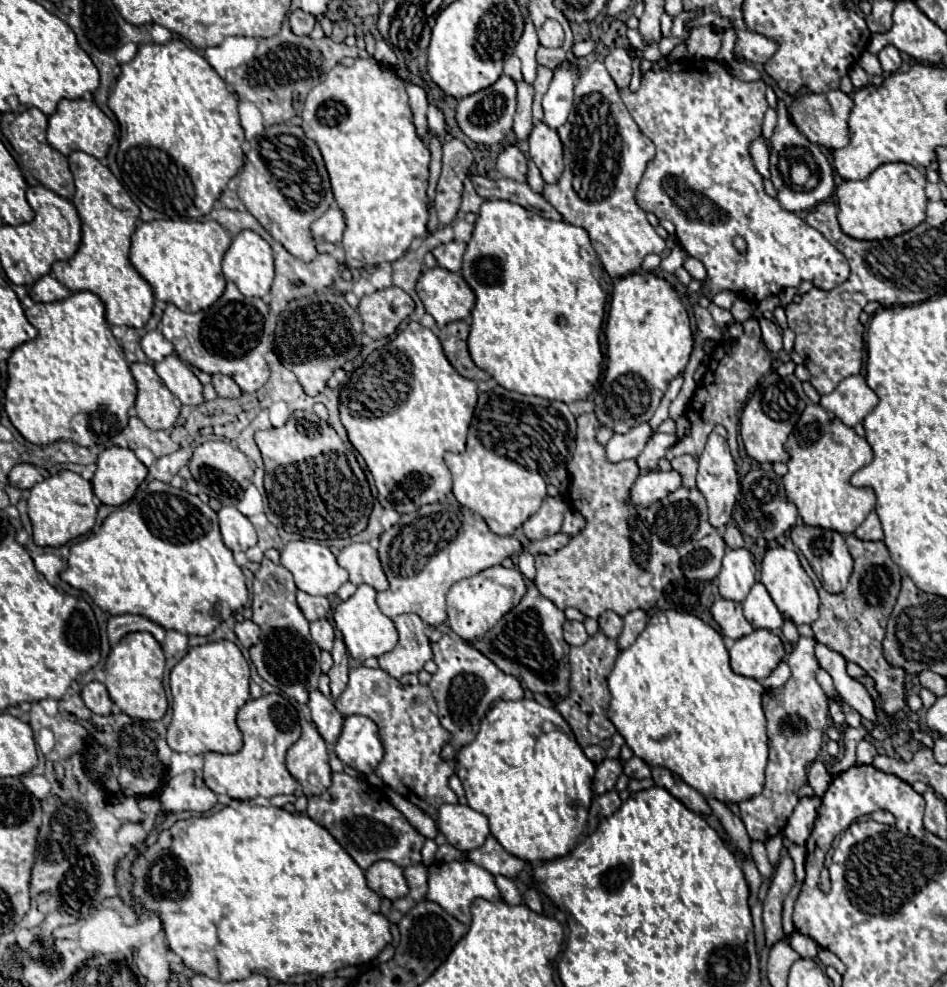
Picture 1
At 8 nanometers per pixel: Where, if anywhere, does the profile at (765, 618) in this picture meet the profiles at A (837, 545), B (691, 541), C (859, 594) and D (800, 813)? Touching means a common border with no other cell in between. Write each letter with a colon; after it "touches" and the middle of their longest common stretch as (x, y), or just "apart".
A: apart
B: apart
C: apart
D: apart

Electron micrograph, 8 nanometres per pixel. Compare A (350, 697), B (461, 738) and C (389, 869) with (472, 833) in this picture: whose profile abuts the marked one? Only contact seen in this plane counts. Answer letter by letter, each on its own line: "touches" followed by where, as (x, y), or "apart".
A: touches (442, 804)
B: apart
C: apart

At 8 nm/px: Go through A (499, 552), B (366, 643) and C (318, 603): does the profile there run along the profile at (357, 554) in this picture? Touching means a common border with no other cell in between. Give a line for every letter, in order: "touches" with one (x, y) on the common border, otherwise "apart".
A: touches (386, 578)
B: touches (369, 585)
C: apart

